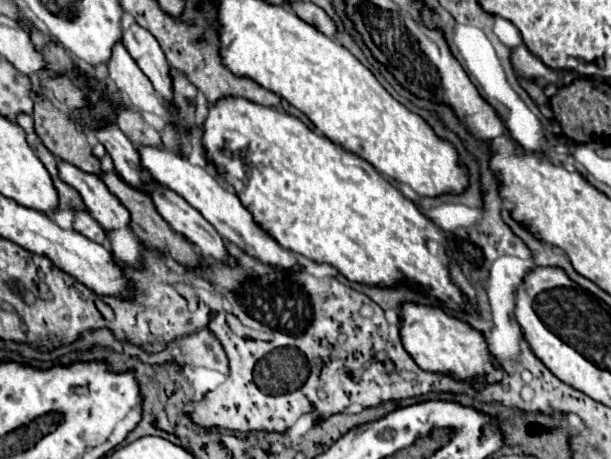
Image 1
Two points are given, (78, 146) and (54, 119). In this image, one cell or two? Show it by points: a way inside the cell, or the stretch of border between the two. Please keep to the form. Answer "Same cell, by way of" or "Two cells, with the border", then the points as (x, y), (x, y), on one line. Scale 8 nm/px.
Same cell, by way of (70, 131)

